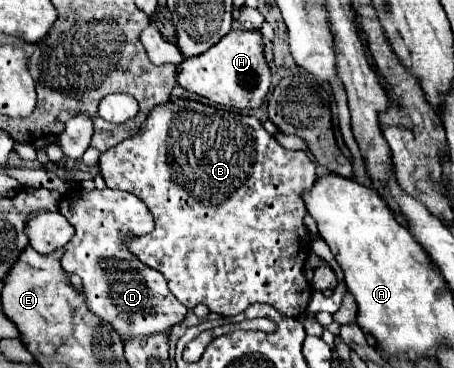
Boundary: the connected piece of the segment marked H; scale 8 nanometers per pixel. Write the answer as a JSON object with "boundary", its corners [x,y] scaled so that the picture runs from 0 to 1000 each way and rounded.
{"boundary":[[[507,84],[449,149],[405,160],[392,177],[392,231],[476,285],[515,296],[568,296],[595,242],[595,182],[581,160],[573,84]]]}

